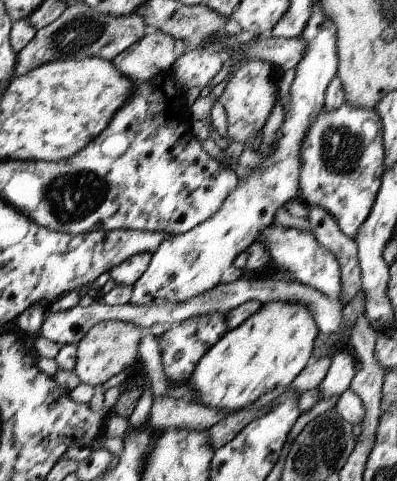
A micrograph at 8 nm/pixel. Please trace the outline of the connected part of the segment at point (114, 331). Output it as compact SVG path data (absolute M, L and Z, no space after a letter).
M104 320L93 326L78 342L78 362L73 370L82 383L100 388L112 376L124 372L139 358L143 327L124 320Z

